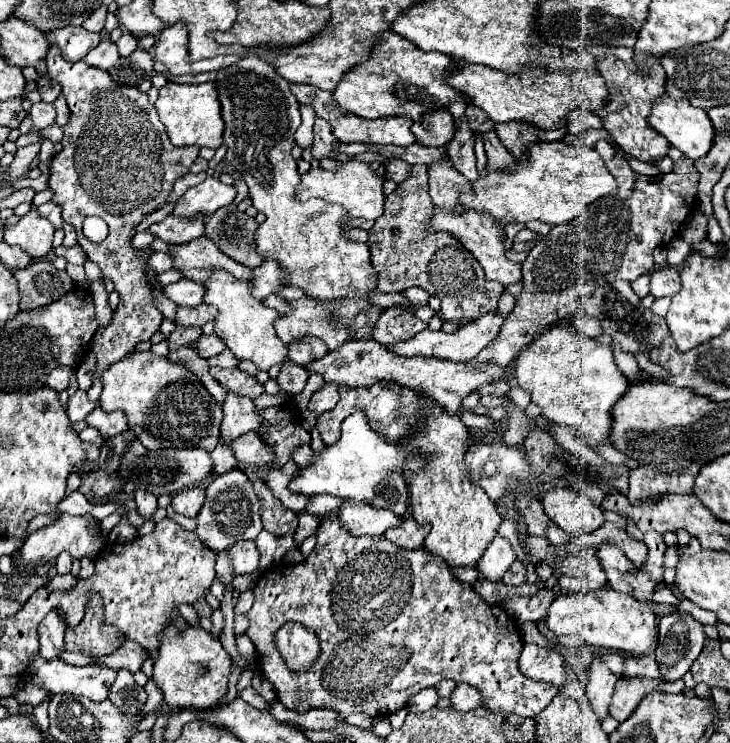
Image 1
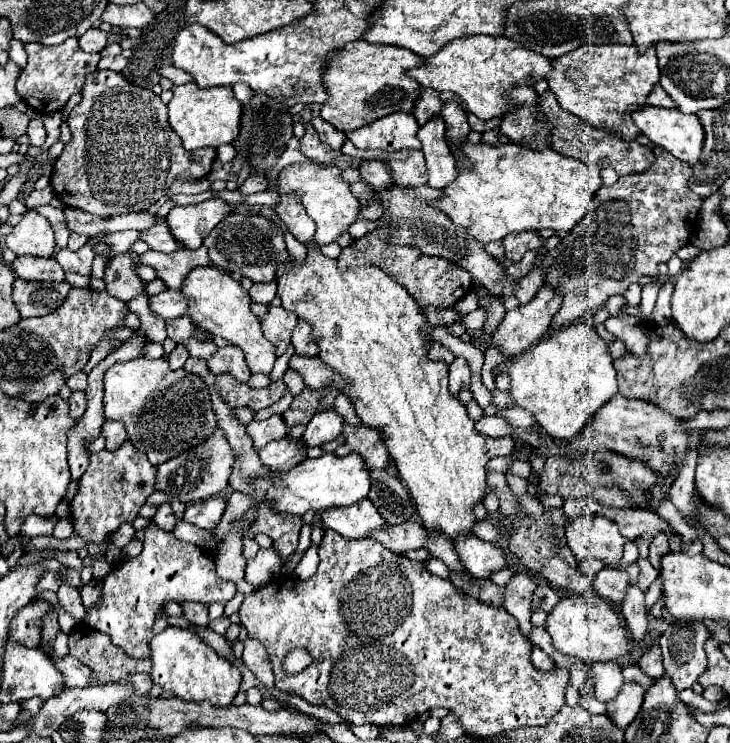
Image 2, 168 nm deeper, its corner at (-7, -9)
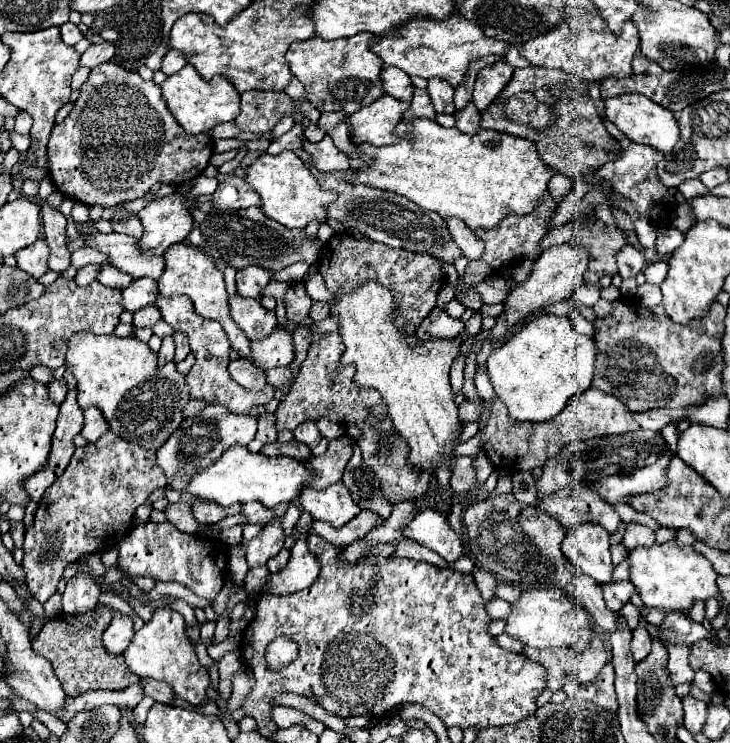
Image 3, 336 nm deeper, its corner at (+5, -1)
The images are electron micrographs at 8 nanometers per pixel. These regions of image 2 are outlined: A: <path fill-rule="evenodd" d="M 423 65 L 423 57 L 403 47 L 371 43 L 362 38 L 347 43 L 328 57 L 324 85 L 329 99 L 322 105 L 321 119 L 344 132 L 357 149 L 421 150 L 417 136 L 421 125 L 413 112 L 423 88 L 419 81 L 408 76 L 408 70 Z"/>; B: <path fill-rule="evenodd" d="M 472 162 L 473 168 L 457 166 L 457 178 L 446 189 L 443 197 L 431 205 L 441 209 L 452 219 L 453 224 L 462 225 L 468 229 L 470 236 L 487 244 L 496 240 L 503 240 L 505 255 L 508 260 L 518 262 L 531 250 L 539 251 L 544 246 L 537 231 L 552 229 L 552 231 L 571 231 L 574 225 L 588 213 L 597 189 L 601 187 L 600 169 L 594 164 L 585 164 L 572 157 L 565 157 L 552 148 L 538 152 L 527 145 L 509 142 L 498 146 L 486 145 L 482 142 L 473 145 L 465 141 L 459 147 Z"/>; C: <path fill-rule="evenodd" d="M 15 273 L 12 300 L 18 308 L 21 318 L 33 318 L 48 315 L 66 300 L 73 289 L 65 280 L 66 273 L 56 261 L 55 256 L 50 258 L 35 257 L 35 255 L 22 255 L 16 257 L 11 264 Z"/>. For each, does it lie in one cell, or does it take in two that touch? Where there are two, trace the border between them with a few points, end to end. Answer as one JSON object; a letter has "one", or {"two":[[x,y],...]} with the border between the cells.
{"A":{"two":[[412,114],[402,111],[392,112],[373,120],[369,124],[344,132]]},"B":{"two":[[536,232],[533,230],[512,232],[502,239]]},"C":{"two":[[16,277],[29,281],[65,280]]}}

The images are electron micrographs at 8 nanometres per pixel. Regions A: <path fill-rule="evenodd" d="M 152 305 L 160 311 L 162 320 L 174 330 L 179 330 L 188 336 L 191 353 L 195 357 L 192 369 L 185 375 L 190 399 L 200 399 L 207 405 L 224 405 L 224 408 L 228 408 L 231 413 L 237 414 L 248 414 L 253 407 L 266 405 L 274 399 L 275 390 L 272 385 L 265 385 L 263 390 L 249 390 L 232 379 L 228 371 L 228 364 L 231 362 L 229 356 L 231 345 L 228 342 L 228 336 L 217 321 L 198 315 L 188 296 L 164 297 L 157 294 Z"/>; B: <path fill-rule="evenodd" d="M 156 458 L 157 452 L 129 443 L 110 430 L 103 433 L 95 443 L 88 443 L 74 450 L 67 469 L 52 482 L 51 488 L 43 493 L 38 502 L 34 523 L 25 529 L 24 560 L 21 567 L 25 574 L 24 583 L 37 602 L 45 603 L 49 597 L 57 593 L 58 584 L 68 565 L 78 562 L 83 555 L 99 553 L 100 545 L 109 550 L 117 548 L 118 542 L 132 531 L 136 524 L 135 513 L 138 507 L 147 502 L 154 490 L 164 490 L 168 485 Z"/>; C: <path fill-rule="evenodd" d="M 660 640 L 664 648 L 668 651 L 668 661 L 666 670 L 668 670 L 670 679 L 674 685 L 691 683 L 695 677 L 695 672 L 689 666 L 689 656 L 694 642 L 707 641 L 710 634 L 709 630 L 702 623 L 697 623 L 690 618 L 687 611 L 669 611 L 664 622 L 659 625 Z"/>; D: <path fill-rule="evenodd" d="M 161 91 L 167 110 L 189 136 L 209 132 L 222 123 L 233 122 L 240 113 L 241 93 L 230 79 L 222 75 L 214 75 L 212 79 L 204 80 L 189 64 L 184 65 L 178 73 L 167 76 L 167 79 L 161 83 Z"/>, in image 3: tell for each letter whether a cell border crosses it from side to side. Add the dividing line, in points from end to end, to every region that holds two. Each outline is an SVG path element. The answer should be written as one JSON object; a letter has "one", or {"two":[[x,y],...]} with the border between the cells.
{"A":"one","B":"one","C":"one","D":"one"}

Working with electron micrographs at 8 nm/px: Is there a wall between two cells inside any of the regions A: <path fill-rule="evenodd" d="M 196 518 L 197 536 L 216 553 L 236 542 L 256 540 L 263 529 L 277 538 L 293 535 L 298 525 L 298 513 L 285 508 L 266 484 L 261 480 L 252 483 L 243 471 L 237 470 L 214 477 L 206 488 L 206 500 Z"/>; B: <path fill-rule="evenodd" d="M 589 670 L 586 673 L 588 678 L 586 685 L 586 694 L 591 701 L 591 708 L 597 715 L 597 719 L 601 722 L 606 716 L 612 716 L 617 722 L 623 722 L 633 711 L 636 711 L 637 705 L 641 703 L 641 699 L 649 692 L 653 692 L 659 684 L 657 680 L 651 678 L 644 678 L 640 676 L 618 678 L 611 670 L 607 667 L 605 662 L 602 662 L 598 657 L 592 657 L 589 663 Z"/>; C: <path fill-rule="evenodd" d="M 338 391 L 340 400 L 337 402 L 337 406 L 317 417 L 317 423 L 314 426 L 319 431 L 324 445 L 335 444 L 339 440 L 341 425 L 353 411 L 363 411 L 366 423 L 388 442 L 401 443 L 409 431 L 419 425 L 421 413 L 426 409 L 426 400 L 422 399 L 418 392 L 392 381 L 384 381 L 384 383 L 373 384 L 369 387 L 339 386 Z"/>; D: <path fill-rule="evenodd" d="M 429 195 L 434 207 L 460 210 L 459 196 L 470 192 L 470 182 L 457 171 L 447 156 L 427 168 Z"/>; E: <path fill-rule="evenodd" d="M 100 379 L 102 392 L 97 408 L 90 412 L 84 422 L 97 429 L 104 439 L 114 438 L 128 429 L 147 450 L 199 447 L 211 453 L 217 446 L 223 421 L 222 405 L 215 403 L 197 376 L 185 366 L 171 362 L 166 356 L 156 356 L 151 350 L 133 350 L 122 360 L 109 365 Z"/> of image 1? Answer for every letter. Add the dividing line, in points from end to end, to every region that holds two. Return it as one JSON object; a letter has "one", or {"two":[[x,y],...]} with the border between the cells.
{"A":{"two":[[253,483],[252,490],[259,502],[259,516],[261,525],[264,528]]},"B":{"two":[[618,678],[614,683],[613,693],[608,703],[607,710],[609,713]]},"C":"one","D":"one","E":{"two":[[98,405],[106,411],[119,410],[125,416],[128,428]]}}

